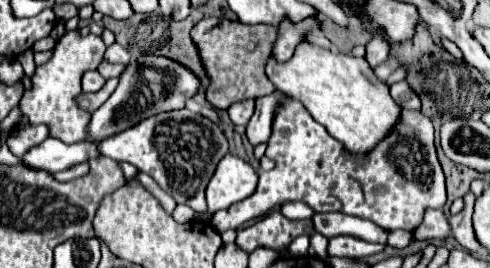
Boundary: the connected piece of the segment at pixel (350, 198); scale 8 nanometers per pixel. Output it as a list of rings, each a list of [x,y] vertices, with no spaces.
[[[286,100],[276,112],[266,156],[274,160],[276,166],[260,174],[260,184],[250,198],[226,210],[218,210],[212,216],[210,224],[214,230],[236,230],[246,220],[258,218],[286,202],[300,200],[316,212],[340,212],[342,204],[344,214],[372,220],[388,232],[398,228],[412,232],[422,222],[426,208],[442,208],[446,202],[444,174],[434,148],[434,128],[430,118],[420,110],[404,110],[392,134],[370,154],[358,156],[328,136],[326,128],[322,128],[298,100]]]

